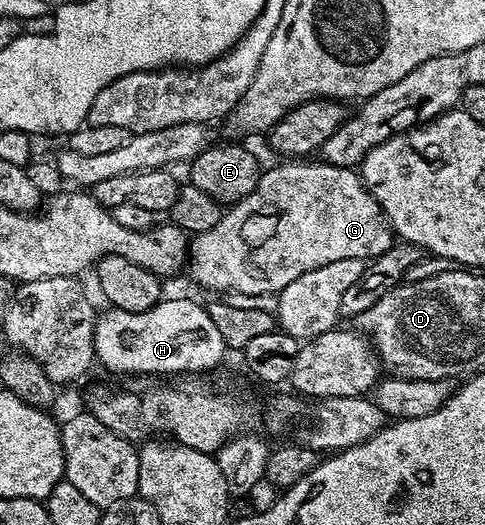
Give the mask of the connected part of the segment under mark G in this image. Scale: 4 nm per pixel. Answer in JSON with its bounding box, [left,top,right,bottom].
[186,161,394,295]

